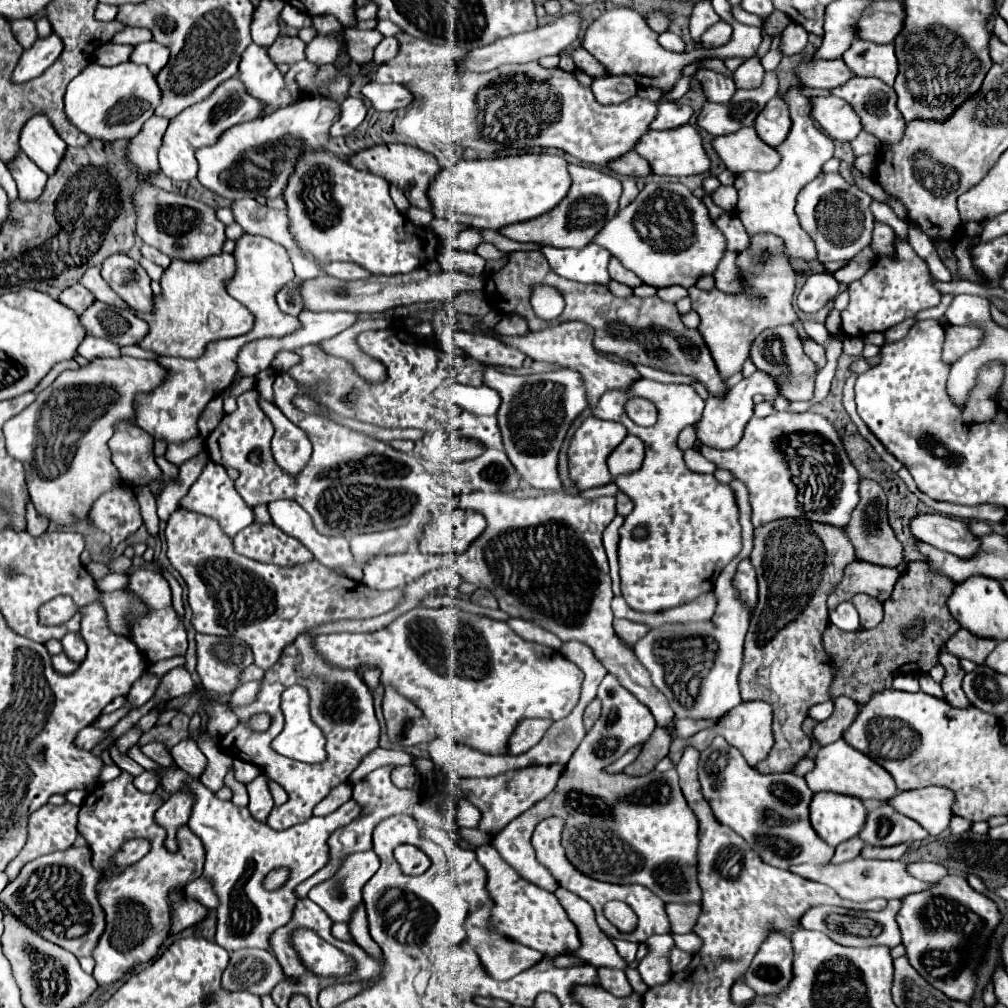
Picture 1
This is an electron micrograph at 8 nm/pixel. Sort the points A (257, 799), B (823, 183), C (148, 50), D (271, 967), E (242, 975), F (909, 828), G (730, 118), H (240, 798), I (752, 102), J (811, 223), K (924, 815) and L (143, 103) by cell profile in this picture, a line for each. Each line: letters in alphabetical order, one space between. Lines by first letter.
A
B J
C
D E
F
G I
H
K
L

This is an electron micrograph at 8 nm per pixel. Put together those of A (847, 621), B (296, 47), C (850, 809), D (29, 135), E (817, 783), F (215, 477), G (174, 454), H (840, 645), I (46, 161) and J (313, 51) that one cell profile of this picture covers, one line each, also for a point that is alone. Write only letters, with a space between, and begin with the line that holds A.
A
B
C
D I
E
F
G
H
J

